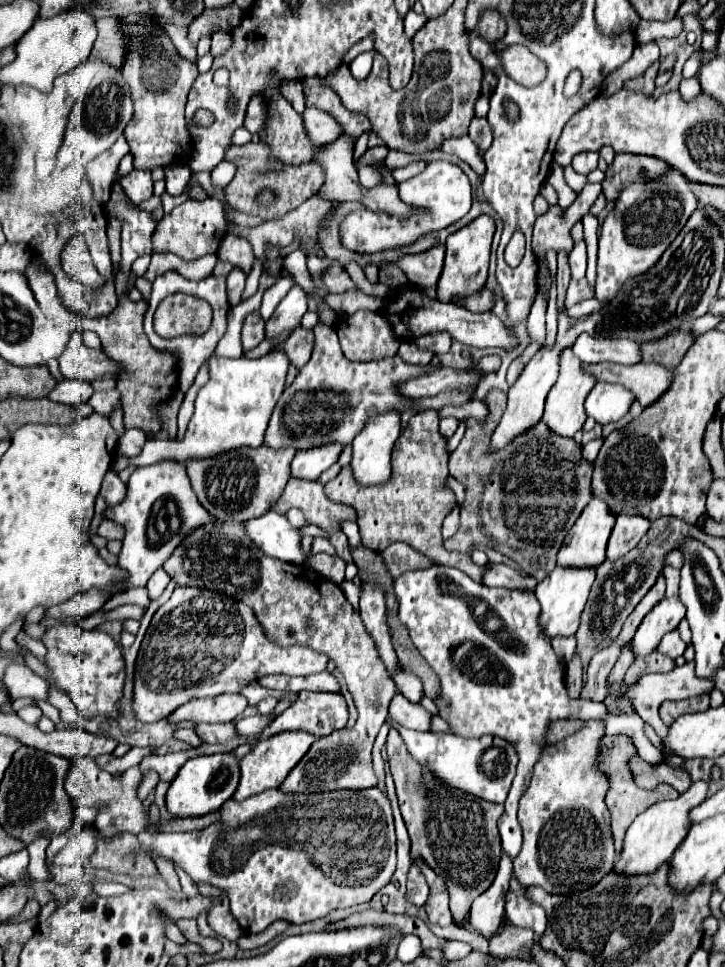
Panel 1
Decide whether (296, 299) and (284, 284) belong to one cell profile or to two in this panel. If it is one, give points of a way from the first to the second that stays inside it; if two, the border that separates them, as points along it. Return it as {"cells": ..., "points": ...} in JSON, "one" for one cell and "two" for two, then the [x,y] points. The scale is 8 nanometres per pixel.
{"cells":"two","points":[[265,322],[272,317],[274,309],[286,297],[293,285]]}

